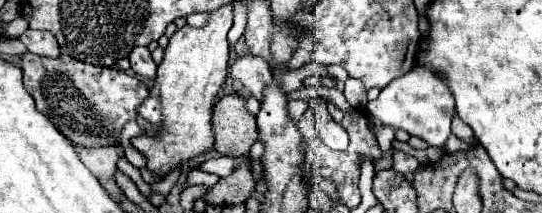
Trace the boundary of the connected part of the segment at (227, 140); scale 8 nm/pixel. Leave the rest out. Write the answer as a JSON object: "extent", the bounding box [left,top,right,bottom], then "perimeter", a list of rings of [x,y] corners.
{"extent":[215,92,257,160],"perimeter":[[[231,92],[219,98],[219,102],[215,104],[215,150],[223,156],[249,160],[249,150],[257,140],[257,126],[255,116],[247,112],[245,102],[245,96]]]}

